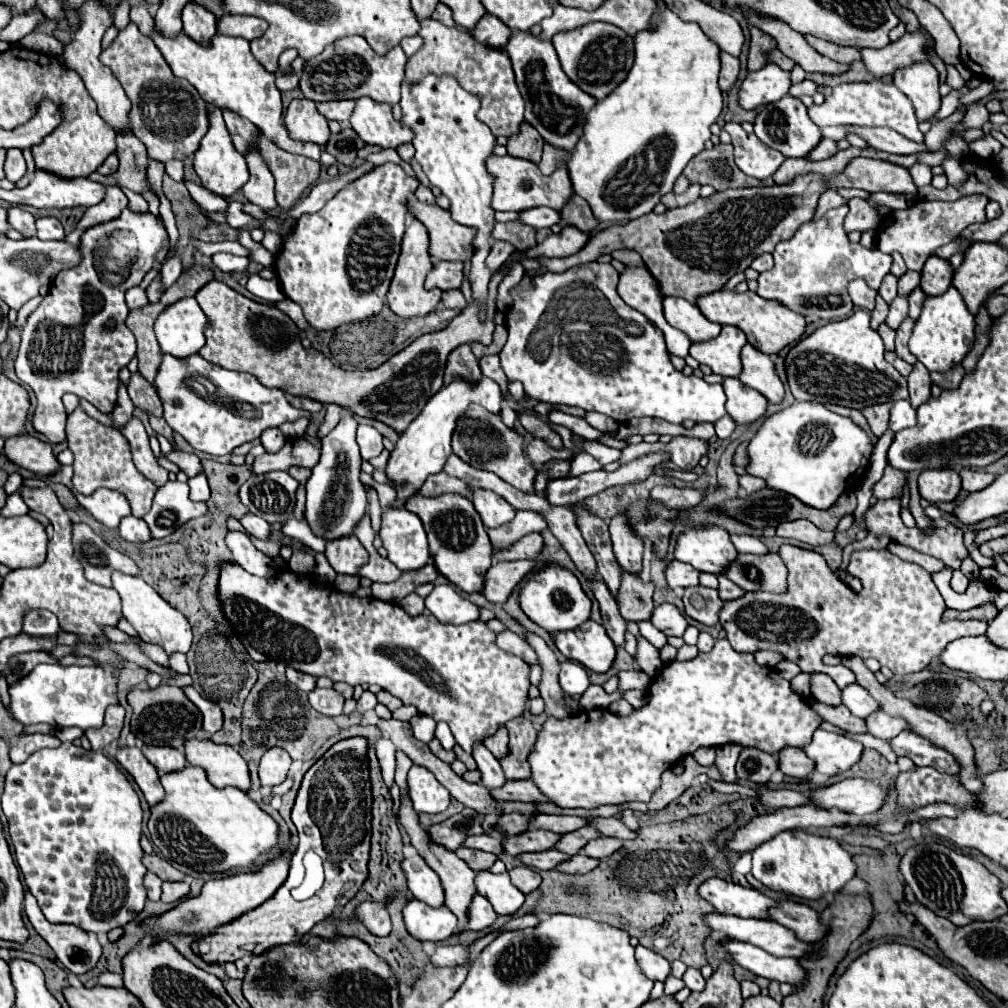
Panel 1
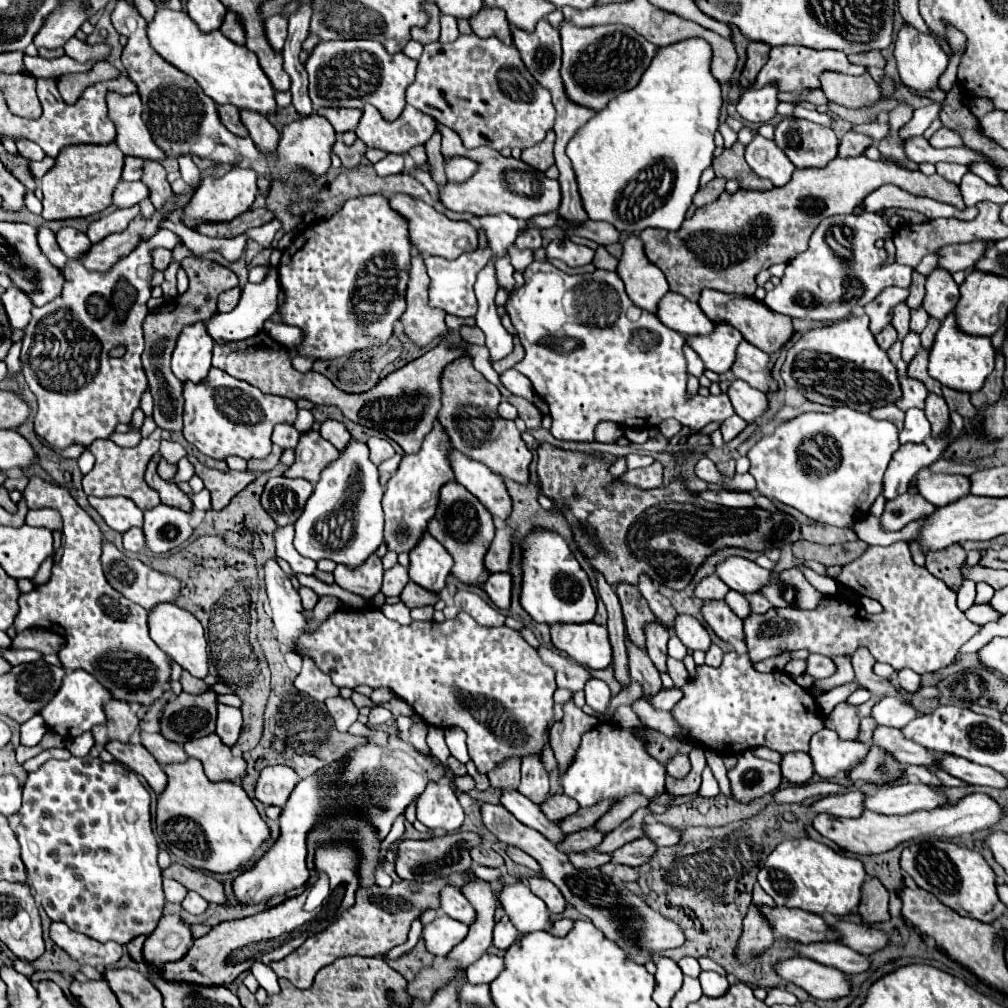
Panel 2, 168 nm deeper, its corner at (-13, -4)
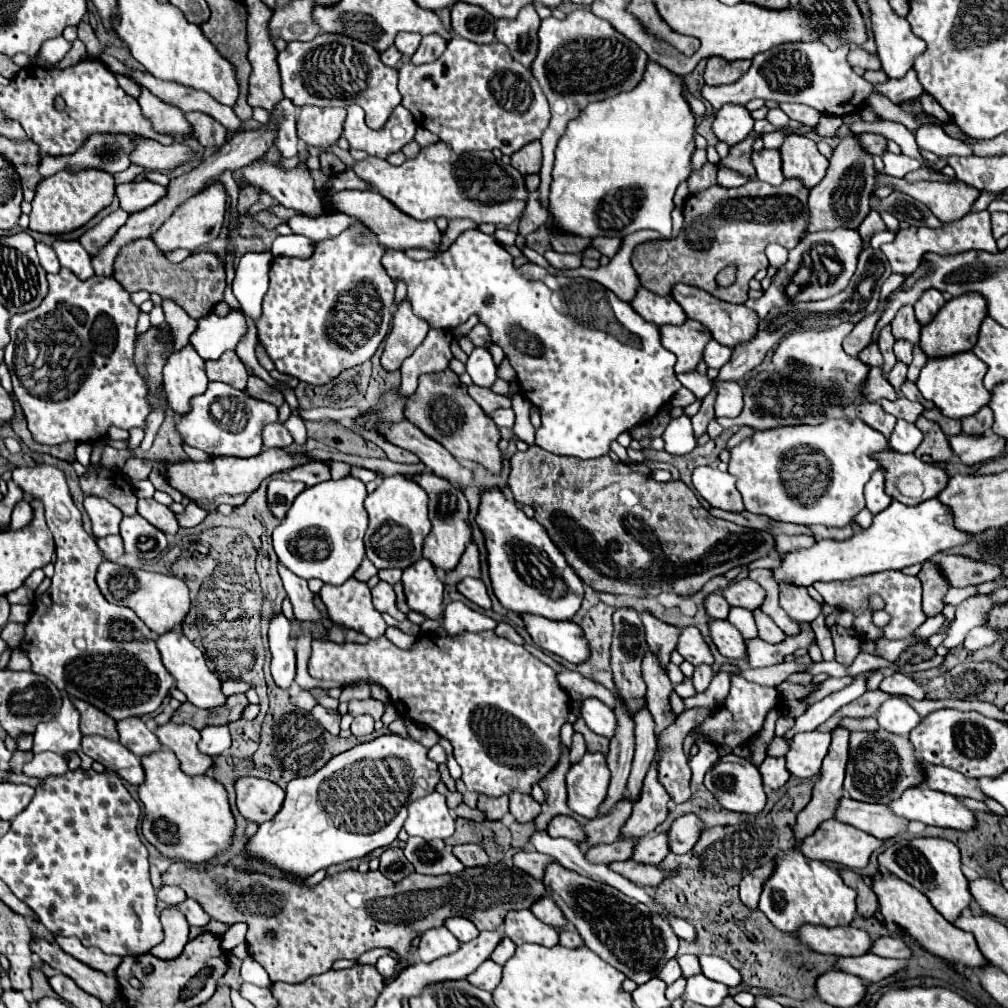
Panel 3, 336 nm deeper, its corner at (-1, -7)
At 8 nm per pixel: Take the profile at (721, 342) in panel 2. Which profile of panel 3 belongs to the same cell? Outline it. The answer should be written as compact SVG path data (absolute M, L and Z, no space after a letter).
M687 319L683 327L661 327L661 343L675 353L675 373L695 371L703 361L703 347L711 341L711 333L699 323Z

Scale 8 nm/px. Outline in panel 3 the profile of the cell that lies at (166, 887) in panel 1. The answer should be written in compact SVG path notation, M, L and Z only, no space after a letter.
M185 899L183 903L177 905L177 909L185 915L185 919L189 921L189 925L197 925L197 927L205 927L209 923L209 915L201 909L201 905L193 899Z

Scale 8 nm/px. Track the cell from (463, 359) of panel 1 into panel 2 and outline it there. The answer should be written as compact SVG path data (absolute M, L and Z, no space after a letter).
M457 358L443 370L441 392L443 406L437 420L443 424L451 446L465 456L487 464L495 474L525 484L529 480L529 462L533 456L521 440L521 432L515 428L515 422L503 420L497 414L497 406L503 398L497 386L487 382L485 376L473 368L473 362L469 358Z

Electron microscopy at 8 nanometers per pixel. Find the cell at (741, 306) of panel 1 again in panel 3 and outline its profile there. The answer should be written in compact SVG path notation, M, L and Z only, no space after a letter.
M675 285L673 287L673 299L683 307L685 315L689 319L695 319L699 323L703 323L715 341L719 341L721 345L727 345L727 347L737 347L741 343L747 343L749 339L755 339L757 335L757 327L759 327L759 317L755 315L755 311L747 309L745 305L733 305L733 303L727 303L727 301L721 301L713 295L709 295L707 291L703 289L697 289L697 287L691 287L691 285Z

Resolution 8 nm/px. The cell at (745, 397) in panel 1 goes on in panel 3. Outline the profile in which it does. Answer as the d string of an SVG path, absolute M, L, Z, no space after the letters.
M717 383L717 417L737 417L743 409L743 391L739 383Z

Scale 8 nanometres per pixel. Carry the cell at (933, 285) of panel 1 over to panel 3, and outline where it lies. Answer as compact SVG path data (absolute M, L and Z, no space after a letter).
M927 289L919 301L915 303L915 317L919 321L919 325L927 325L931 323L931 319L937 315L937 311L943 307L945 297L941 291L937 289Z

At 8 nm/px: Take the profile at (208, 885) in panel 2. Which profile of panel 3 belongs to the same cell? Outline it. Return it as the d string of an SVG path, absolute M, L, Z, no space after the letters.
M173 863L163 873L165 885L179 885L187 897L195 899L207 915L223 923L247 923L247 945L249 955L265 967L271 981L287 981L287 983L301 983L313 975L325 973L337 959L359 959L365 951L377 947L389 947L399 953L398 964L393 979L403 971L403 967L411 965L409 943L415 935L425 933L431 927L443 925L443 919L451 915L463 915L471 919L479 931L495 931L503 923L503 915L509 909L529 909L535 899L545 895L545 887L541 881L531 879L527 873L519 871L515 865L495 863L487 867L465 869L459 875L421 875L413 873L411 877L393 883L385 879L379 871L359 873L359 871L343 871L333 877L325 877L319 885L307 889L301 879L287 879L287 877L269 877L265 873L249 873L243 869L233 867L207 867L207 869L193 869L185 863Z

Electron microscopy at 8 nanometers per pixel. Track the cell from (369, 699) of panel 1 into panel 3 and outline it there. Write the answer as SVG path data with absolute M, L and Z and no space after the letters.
M357 715L351 725L353 735L369 735L373 733L373 717L371 715Z

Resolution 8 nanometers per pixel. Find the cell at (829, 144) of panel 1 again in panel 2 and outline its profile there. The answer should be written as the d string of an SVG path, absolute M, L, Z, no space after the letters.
M847 132L841 140L839 146L839 156L841 158L849 158L849 156L861 156L865 154L865 150L873 144L873 138L861 132Z

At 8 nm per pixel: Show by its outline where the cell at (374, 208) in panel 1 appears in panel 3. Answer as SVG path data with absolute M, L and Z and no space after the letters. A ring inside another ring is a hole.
M353 219L353 225L341 235L319 241L309 259L273 259L269 269L269 291L263 297L263 317L257 323L257 331L259 341L265 345L277 371L311 385L323 385L341 371L373 357L389 331L391 305L395 303L395 281L381 265L383 255L385 247L379 245L375 233L359 219ZM357 237L363 237L363 243L357 243Z

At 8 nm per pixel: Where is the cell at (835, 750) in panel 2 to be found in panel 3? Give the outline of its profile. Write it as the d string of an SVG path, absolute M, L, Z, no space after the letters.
M797 733L787 751L787 769L799 779L811 779L819 773L821 761L825 759L831 743L831 733Z

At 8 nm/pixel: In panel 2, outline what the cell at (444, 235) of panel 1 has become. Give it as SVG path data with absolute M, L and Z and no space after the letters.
M391 194L389 204L405 220L409 220L411 246L417 248L421 254L431 254L431 256L441 256L441 258L453 260L465 252L471 252L477 248L477 230L469 222L453 222L445 214L437 212L431 204L411 198L407 194Z

